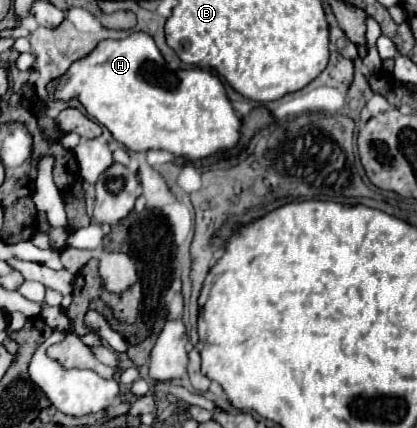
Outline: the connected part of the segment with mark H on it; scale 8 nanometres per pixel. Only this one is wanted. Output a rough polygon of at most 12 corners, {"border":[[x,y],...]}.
{"border":[[153,38],[103,40],[47,86],[131,152],[239,140],[221,80]]}

